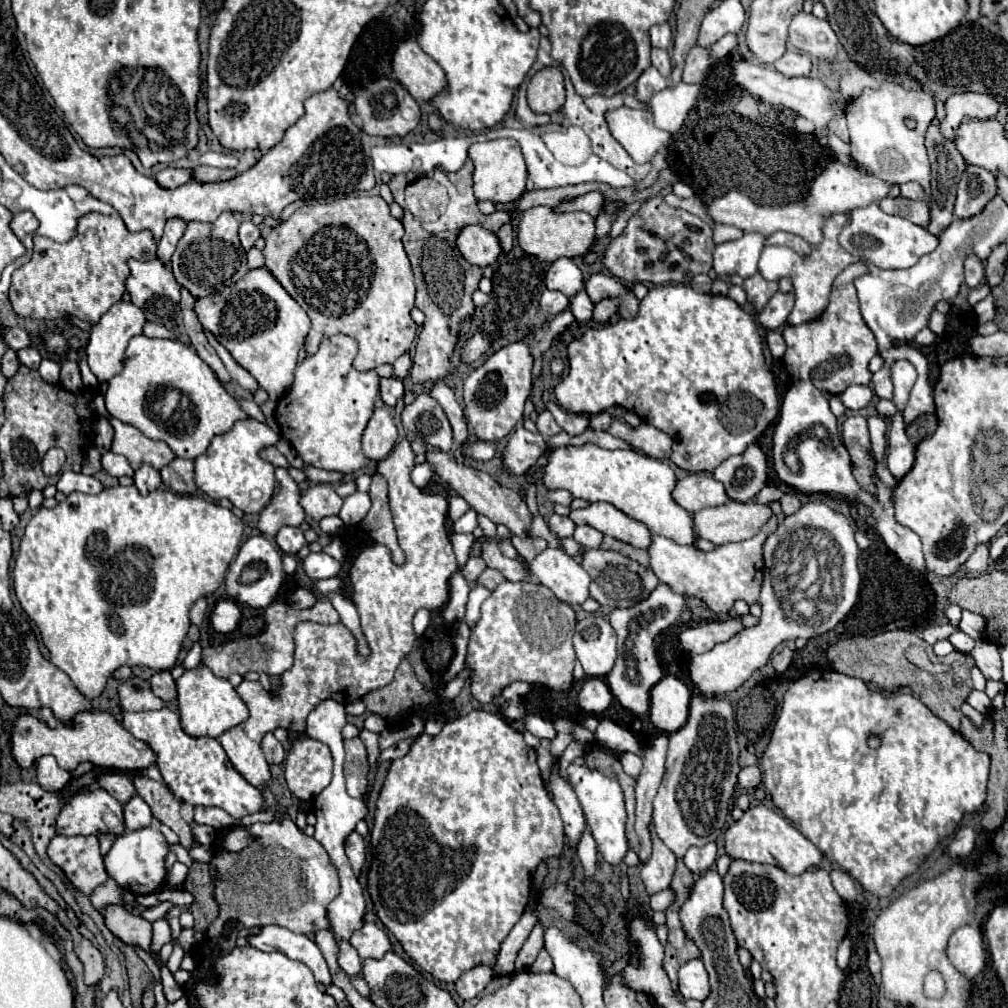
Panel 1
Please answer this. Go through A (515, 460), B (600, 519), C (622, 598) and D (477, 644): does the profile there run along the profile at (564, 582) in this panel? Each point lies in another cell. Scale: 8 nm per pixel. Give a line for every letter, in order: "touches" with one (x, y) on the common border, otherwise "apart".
A: apart
B: apart
C: touches (588, 575)
D: touches (554, 593)

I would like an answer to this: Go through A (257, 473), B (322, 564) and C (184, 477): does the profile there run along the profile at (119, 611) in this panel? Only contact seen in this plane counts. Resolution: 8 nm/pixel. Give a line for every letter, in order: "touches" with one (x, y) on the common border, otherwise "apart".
A: touches (208, 498)
B: apart
C: touches (176, 492)

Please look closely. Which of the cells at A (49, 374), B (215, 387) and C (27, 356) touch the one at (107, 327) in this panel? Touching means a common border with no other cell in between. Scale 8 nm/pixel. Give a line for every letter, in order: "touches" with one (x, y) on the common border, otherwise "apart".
A: apart
B: touches (125, 354)
C: apart

